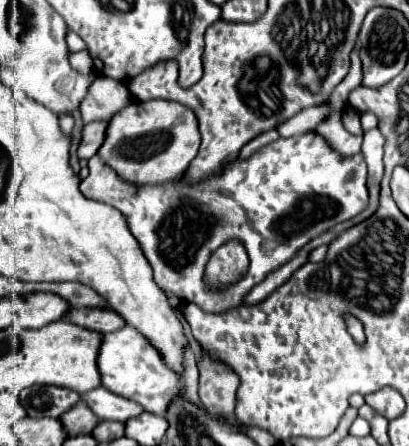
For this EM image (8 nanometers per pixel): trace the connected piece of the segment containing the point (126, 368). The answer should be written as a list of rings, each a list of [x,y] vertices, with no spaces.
[[[123,326],[117,332],[105,334],[97,362],[99,362],[101,382],[105,388],[109,388],[115,394],[121,394],[121,390],[125,390],[125,396],[129,400],[139,402],[147,412],[153,412],[157,416],[165,416],[173,398],[183,396],[181,376],[165,364],[157,348],[153,348],[153,344],[149,344],[145,336],[139,334],[133,326]]]

